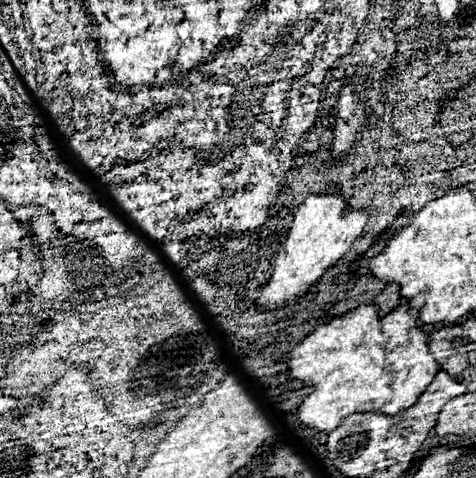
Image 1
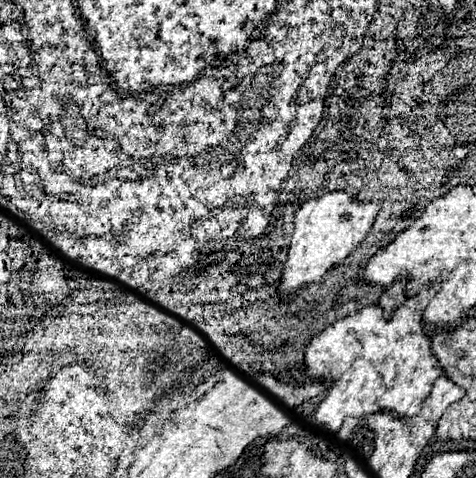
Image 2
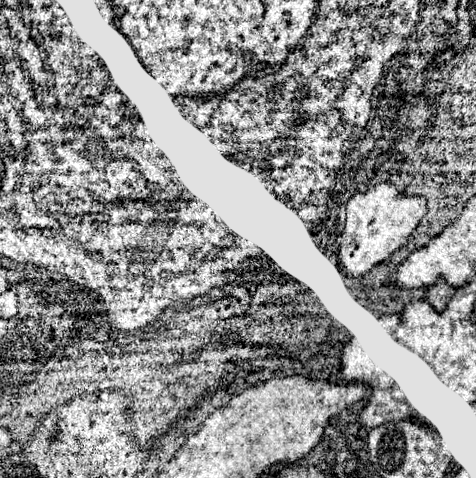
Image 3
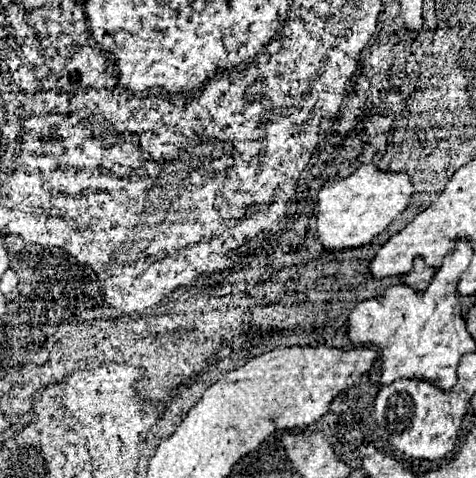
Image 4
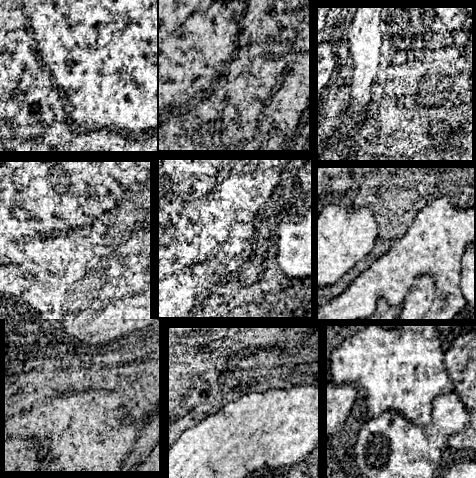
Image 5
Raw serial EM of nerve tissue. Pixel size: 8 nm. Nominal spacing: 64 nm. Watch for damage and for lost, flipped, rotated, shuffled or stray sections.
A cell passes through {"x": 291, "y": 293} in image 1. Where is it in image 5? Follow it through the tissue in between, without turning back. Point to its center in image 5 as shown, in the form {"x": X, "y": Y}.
{"x": 340, "y": 236}

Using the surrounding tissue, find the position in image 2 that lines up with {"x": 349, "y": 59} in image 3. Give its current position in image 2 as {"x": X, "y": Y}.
{"x": 307, "y": 61}

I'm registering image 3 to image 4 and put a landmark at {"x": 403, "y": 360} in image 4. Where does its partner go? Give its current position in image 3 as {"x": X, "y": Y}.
{"x": 397, "y": 396}

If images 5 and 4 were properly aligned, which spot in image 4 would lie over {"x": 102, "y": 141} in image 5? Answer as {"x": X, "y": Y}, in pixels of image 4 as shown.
{"x": 142, "y": 112}

